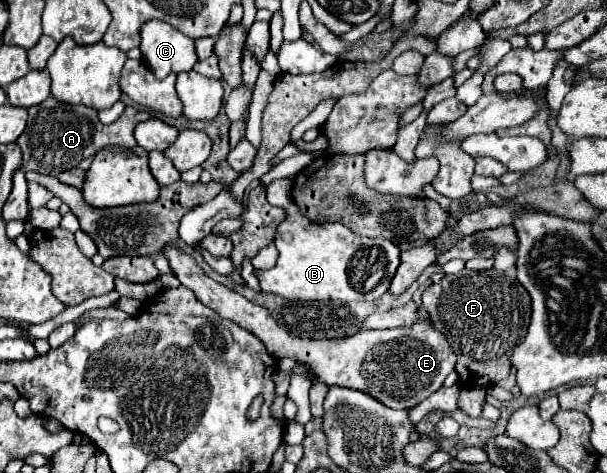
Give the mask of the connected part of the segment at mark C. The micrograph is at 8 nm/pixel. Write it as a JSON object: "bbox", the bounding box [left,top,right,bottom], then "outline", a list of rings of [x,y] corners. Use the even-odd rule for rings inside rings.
{"bbox":[140,22,198,78],"outline":[[[144,22],[140,26],[140,40],[144,62],[158,78],[166,78],[170,72],[188,72],[198,60],[194,40],[166,22]]]}

